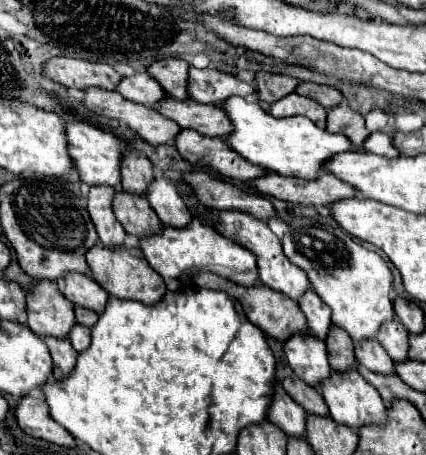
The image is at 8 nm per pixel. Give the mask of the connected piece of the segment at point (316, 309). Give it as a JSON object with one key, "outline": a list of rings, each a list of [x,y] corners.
{"outline":[[[306,290],[300,298],[298,298],[298,306],[300,310],[304,312],[306,316],[306,322],[308,322],[308,328],[314,336],[318,338],[326,338],[326,332],[332,324],[332,318],[330,318],[330,308],[326,308],[326,304],[322,304],[322,300],[318,298],[316,292],[312,290]]]}

